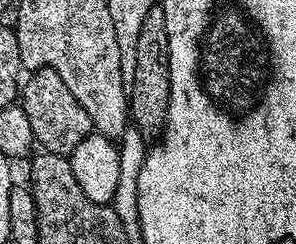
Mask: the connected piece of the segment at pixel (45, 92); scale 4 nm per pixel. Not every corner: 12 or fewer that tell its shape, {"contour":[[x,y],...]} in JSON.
{"contour":[[36,69],[21,85],[35,145],[70,155],[93,133],[65,79]]}

